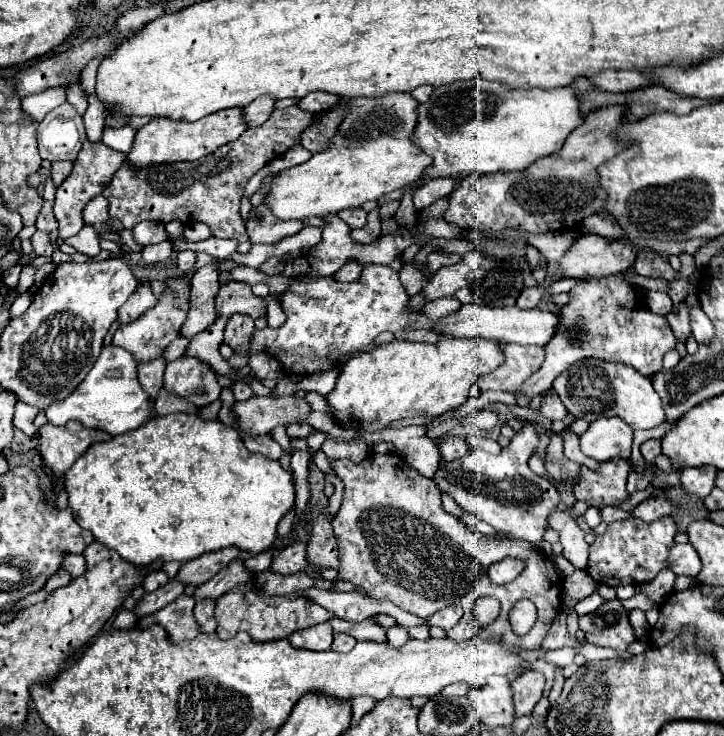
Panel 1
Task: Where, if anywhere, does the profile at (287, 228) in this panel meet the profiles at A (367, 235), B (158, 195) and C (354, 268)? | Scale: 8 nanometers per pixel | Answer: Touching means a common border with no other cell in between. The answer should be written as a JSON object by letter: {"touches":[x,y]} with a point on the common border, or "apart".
{"A":"apart","B":{"touches":[247,231]},"C":"apart"}

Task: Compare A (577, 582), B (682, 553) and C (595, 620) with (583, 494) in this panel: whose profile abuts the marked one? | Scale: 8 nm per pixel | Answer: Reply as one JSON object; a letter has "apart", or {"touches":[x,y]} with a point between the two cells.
{"A":"apart","B":"apart","C":"apart"}

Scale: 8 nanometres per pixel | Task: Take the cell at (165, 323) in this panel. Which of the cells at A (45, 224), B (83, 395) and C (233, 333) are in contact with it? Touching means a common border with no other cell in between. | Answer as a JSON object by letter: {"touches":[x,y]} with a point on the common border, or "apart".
{"A":"apart","B":{"touches":[126,350]},"C":"apart"}

